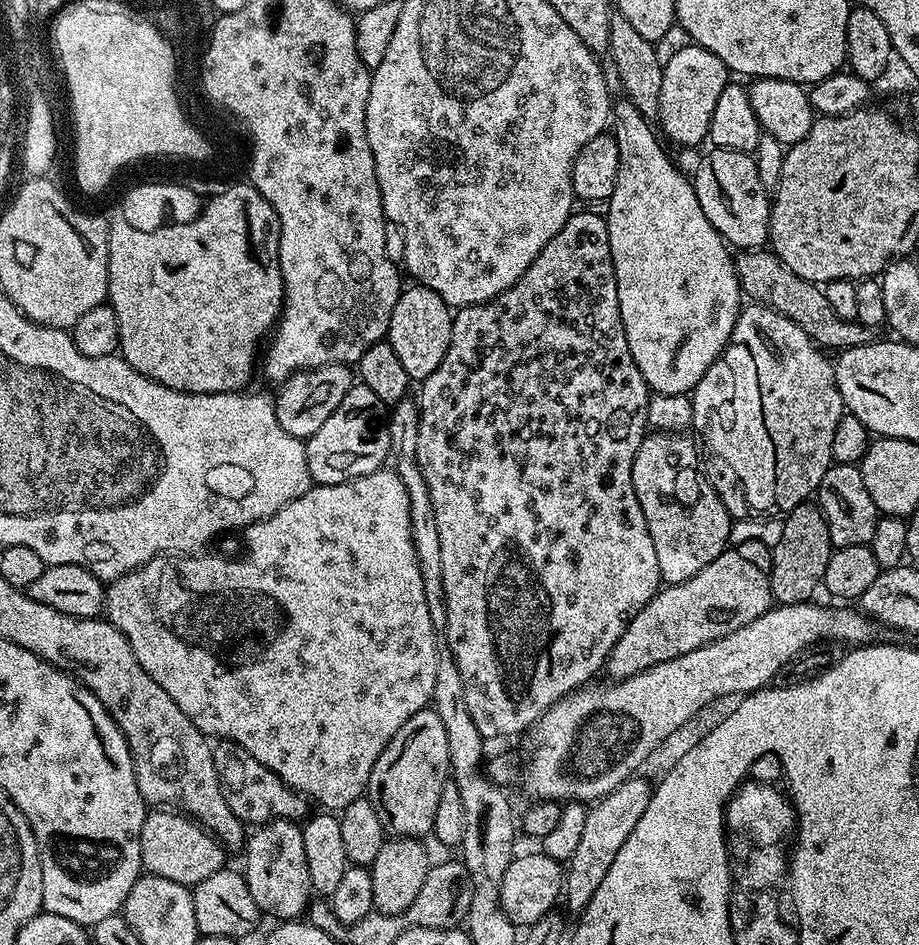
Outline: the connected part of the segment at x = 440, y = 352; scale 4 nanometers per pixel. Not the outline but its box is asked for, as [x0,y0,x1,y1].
[386,286,454,382]

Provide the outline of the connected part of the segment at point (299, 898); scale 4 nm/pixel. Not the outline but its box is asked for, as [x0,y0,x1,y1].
[243,819,314,922]

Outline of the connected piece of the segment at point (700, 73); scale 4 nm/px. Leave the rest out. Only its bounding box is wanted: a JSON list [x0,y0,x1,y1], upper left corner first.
[658,44,730,146]

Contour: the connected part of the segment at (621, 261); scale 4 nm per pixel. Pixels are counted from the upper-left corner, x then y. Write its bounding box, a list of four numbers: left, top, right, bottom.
[606,98,742,396]

